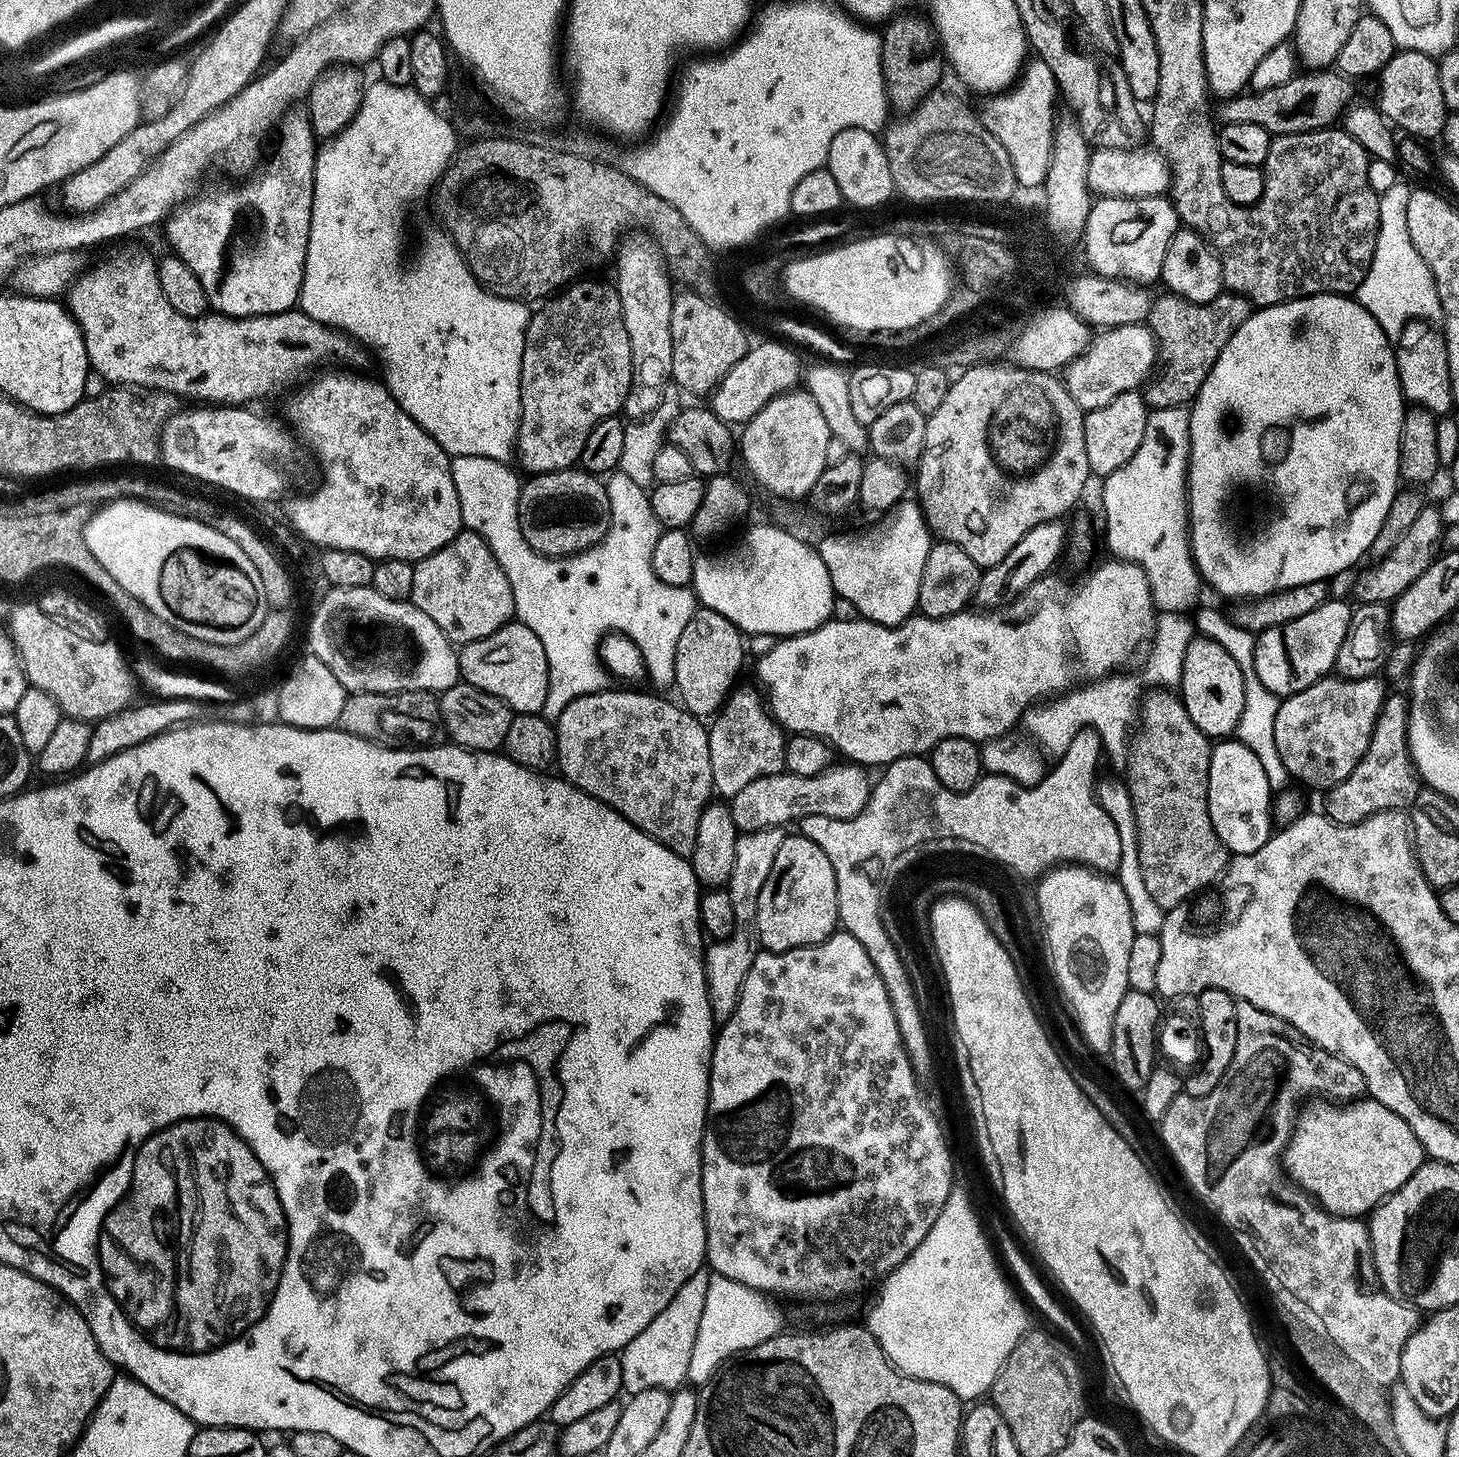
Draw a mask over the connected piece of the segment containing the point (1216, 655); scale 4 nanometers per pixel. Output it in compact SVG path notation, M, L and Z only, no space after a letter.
M1196 634L1186 646L1185 657L1182 658L1182 676L1178 685L1178 696L1184 701L1186 714L1194 718L1194 726L1202 730L1209 738L1228 738L1233 735L1244 709L1244 669L1218 642Z

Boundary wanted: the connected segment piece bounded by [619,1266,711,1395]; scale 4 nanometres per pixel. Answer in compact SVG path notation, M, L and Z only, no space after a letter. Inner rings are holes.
M700 1267L678 1288L674 1298L652 1319L640 1334L636 1335L619 1353L623 1367L625 1391L632 1395L648 1388L676 1388L686 1379L691 1351L697 1338L698 1324L706 1306L706 1293L711 1273ZM648 1372L648 1380L644 1375Z

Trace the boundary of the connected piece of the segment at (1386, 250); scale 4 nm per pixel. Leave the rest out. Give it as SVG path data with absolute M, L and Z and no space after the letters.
M1397 182L1390 186L1390 190L1380 193L1380 229L1376 249L1364 281L1354 292L1355 299L1360 301L1361 306L1368 310L1390 338L1399 337L1405 324L1428 322L1433 319L1431 316L1439 317L1442 312L1432 271L1426 266L1422 254L1418 254L1406 226L1406 206L1412 191L1409 185Z

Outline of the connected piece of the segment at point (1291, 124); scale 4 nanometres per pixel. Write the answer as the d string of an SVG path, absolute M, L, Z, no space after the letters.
M1308 70L1303 74L1305 76L1296 74L1292 80L1272 89L1248 90L1221 99L1220 109L1216 114L1214 112L1215 119L1221 125L1254 122L1254 126L1262 126L1276 138L1295 132L1311 132L1313 128L1329 127L1335 121L1332 119L1336 115L1339 117L1349 107L1349 81L1328 70Z

